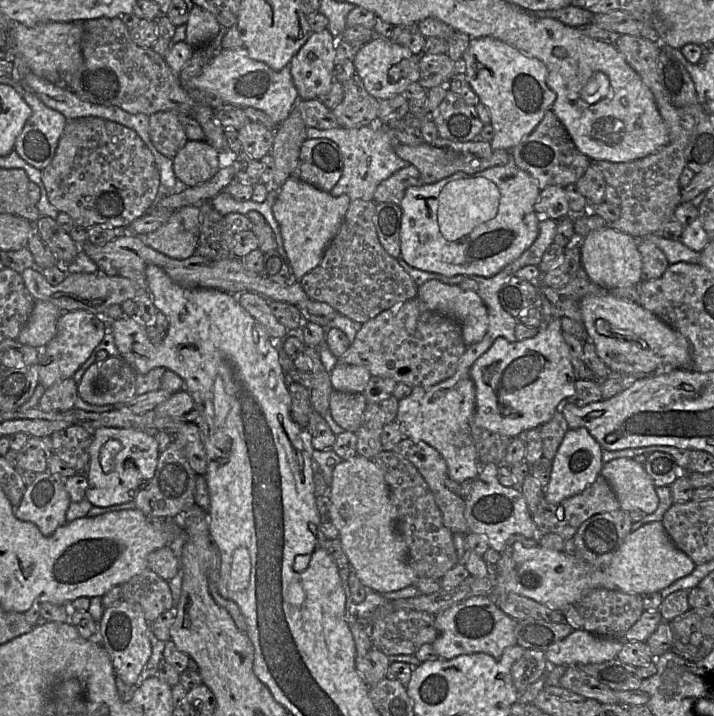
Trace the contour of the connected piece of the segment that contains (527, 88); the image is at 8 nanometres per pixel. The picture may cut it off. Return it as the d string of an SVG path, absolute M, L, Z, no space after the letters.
M471 38L459 65L464 65L469 85L488 110L494 131L490 142L493 149L510 151L536 128L556 99L546 82L546 66L497 38Z

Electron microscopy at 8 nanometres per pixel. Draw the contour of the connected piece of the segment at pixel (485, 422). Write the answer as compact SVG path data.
M560 319L546 322L538 334L509 342L497 337L491 347L470 368L475 385L475 423L511 438L547 423L557 405L575 394L575 374Z

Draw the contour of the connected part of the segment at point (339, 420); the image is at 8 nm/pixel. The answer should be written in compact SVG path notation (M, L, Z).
M332 390L329 408L334 421L345 431L356 432L361 425L367 401L363 393Z

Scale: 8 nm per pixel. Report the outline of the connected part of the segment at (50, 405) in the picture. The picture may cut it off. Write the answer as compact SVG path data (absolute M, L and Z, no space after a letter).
M68 378L45 389L37 408L47 413L66 413L75 408L77 397L77 384L73 378Z

